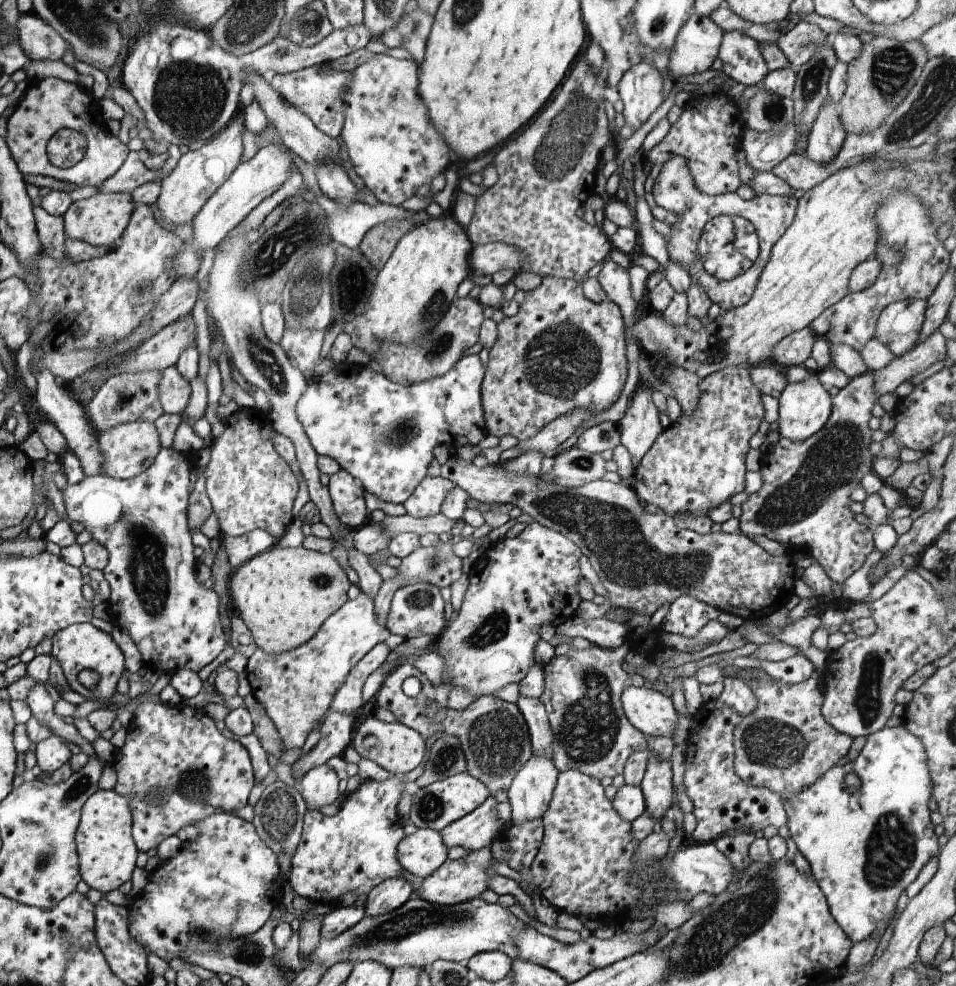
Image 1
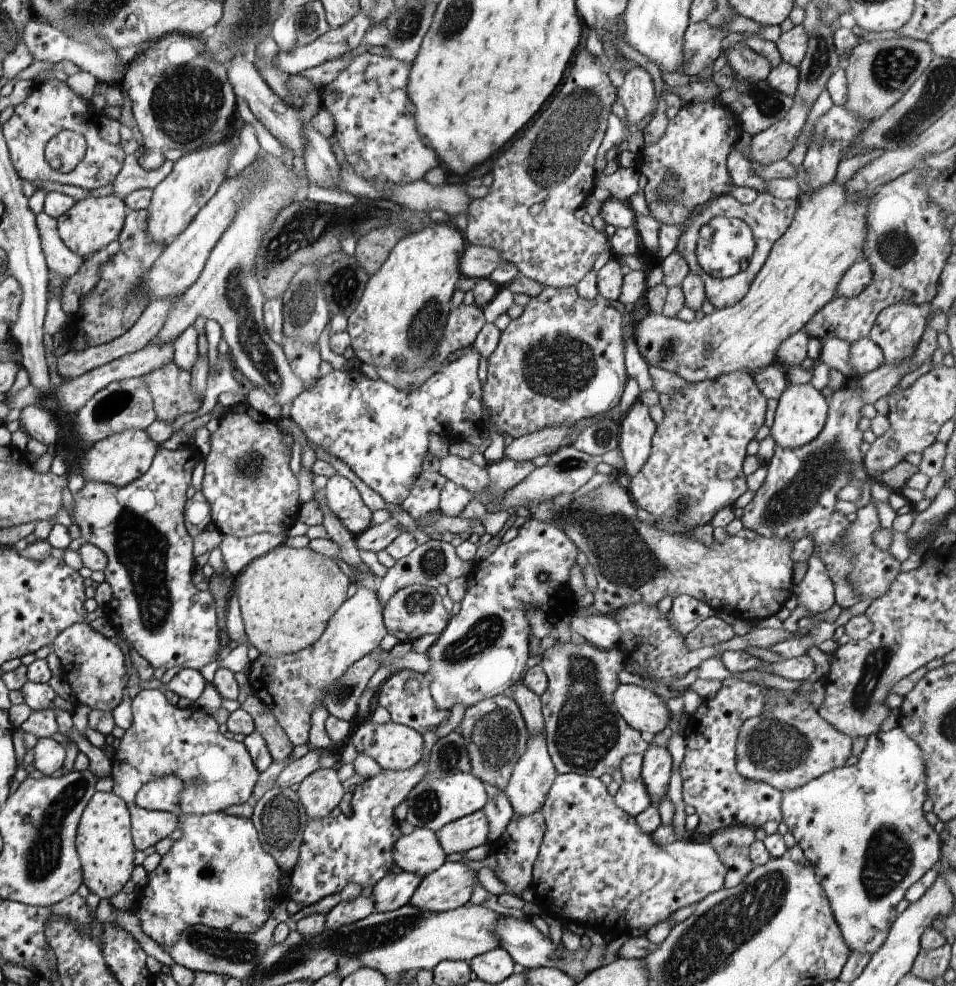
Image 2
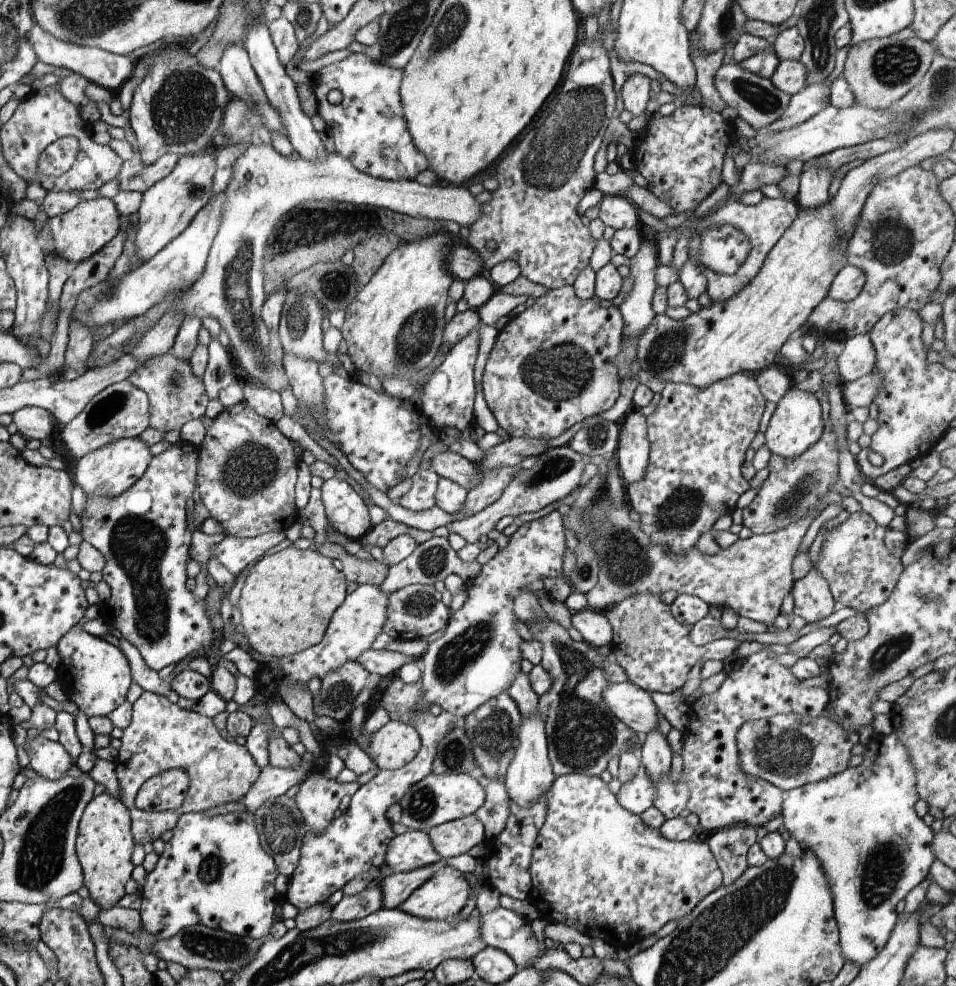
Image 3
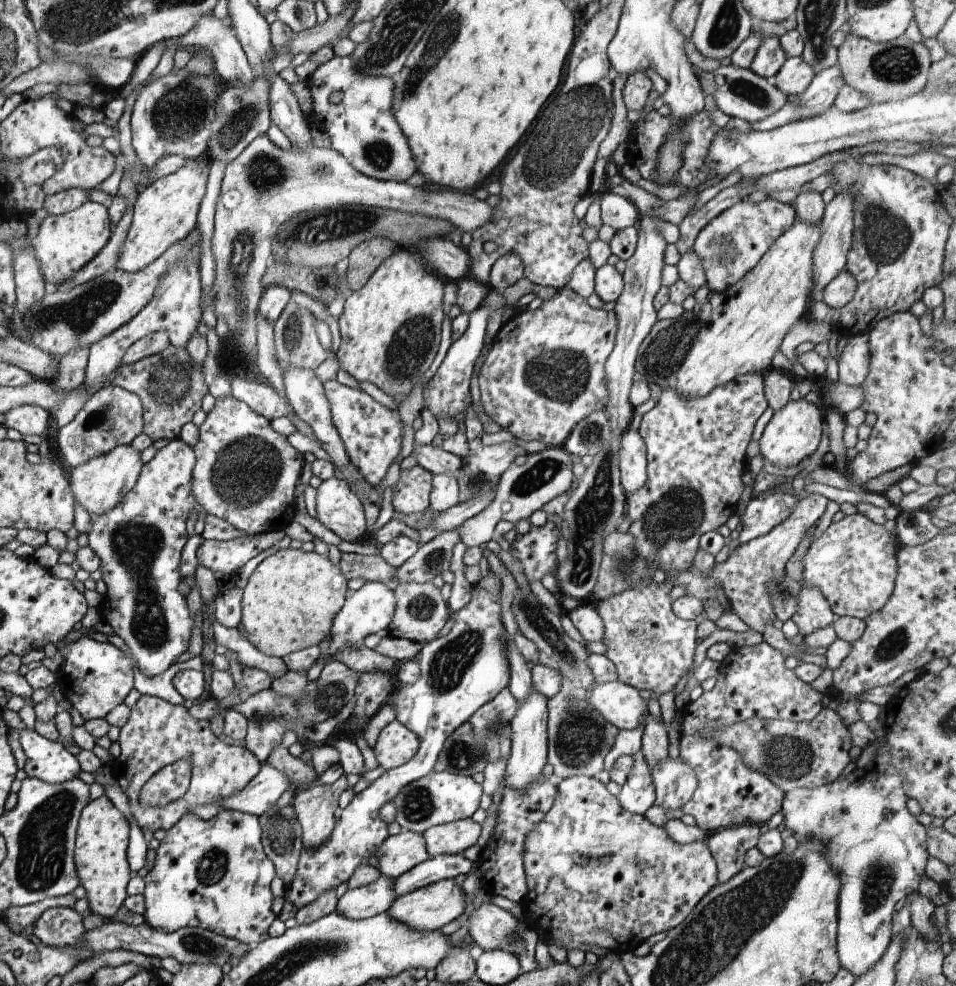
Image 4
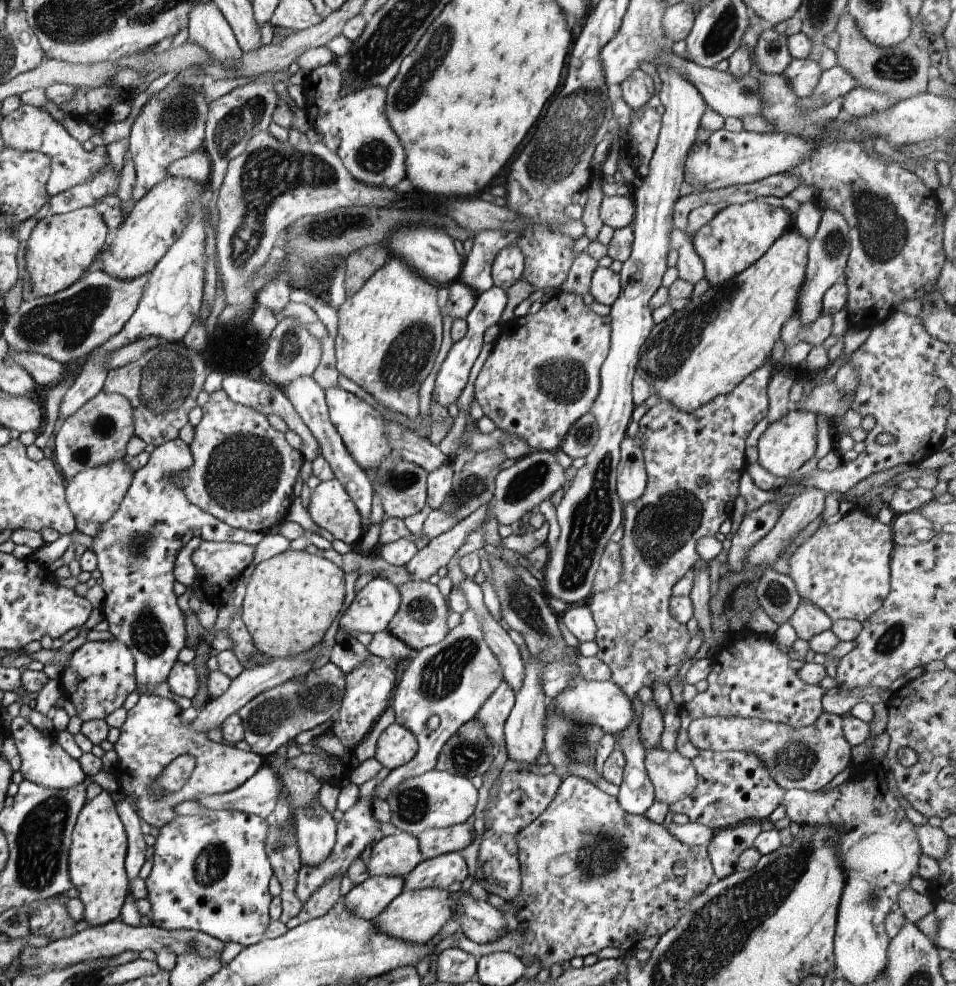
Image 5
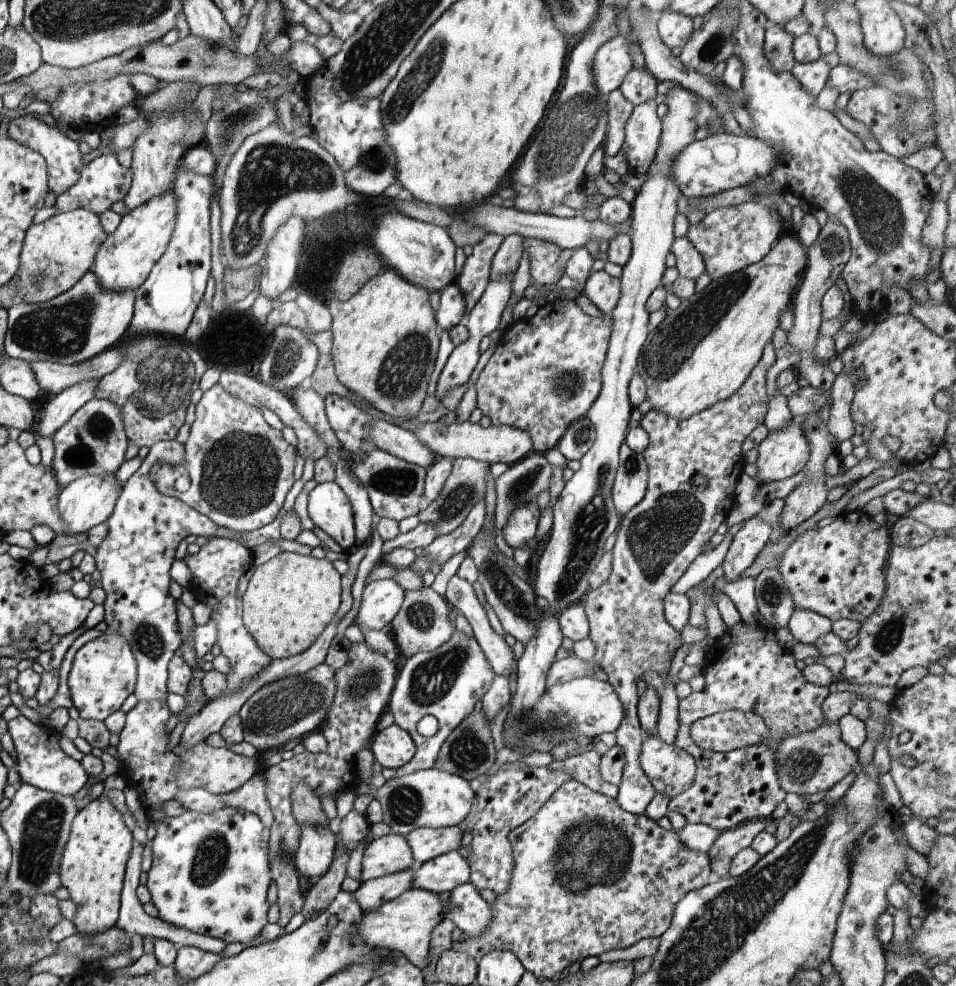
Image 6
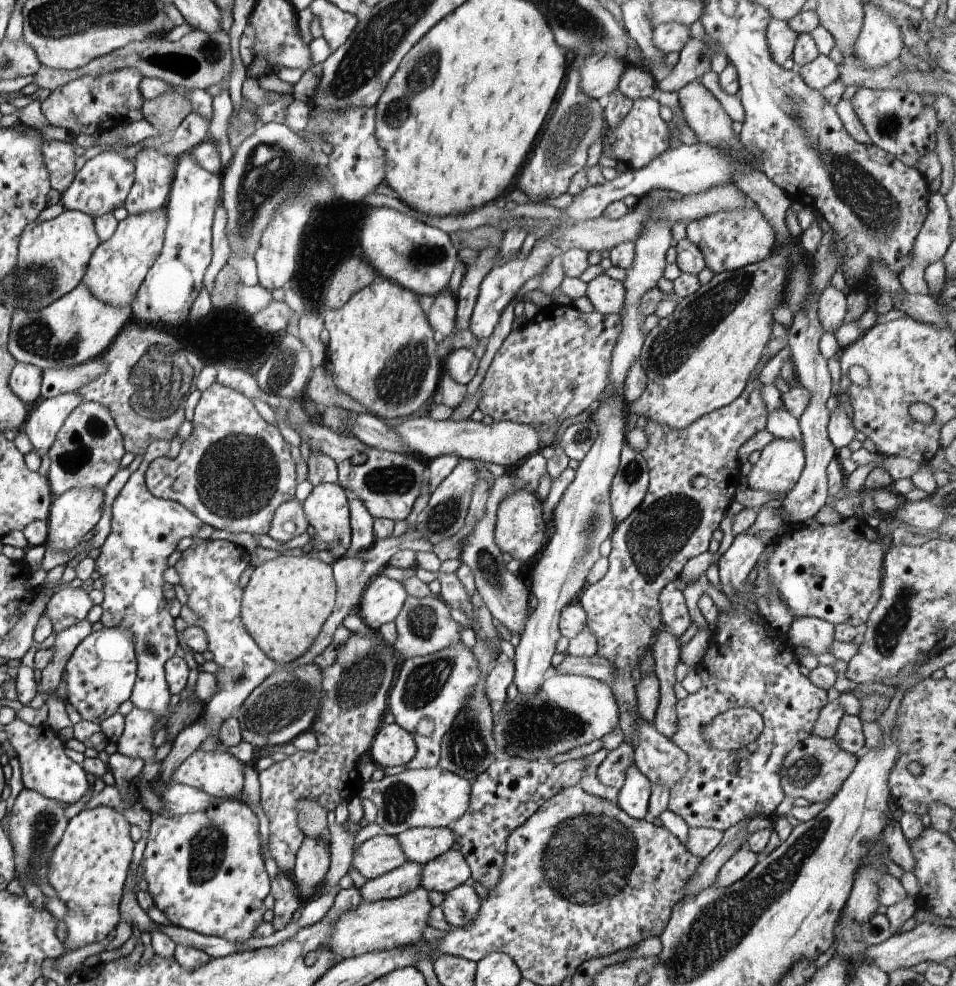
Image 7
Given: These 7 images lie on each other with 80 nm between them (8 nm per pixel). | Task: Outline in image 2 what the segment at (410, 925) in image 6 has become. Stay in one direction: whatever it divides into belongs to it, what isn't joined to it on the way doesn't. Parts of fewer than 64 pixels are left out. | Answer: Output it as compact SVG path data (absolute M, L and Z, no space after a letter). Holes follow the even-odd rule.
M445 861L434 872L422 878L412 895L411 902L414 906L421 909L428 909L434 912L446 912L464 906L470 901L473 888L478 886L477 870L472 870L462 861Z

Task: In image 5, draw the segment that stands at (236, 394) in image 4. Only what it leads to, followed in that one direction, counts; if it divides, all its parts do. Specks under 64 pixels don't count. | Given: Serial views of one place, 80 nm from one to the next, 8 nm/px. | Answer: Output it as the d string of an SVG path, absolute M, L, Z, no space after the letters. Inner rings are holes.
M224 375L223 377L224 380L222 380L222 390L230 398L230 400L248 406L266 417L269 414L274 414L282 418L288 426L288 429L290 431L294 431L294 433L301 437L304 442L304 446L300 448L300 452L305 458L305 461L313 462L316 458L321 456L322 452L320 444L318 444L318 440L314 438L312 432L310 432L310 430L306 427L306 424L301 421L298 412L296 412L293 408L290 400L285 397L284 390L282 388L274 386L272 383L265 381L265 379L261 382L256 382L255 380L250 380L237 375Z

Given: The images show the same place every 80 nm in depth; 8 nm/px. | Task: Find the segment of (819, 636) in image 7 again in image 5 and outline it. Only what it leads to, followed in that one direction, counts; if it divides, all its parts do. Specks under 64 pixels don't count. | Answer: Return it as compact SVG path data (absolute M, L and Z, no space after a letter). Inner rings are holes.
M801 600L789 623L796 631L798 639L810 641L814 636L831 629L833 621L812 602Z

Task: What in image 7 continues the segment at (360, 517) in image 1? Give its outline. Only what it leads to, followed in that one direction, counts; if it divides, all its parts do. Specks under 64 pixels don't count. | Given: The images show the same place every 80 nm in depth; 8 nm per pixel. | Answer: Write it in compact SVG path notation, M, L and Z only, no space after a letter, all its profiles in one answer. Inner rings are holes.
M323 483L314 487L306 500L301 503L306 521L311 528L314 528L315 534L308 545L304 546L304 552L311 552L319 542L328 544L329 551L334 560L345 556L350 548L352 530L351 530L351 511L350 502L346 497L345 490L337 483Z

